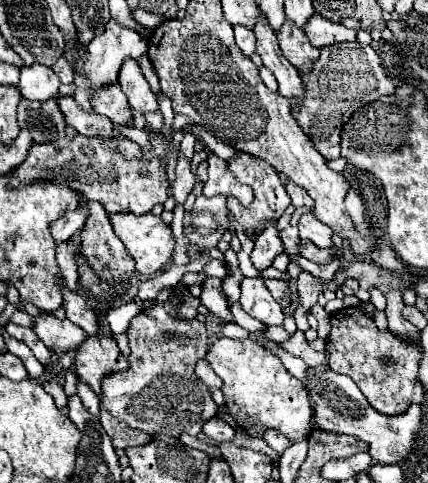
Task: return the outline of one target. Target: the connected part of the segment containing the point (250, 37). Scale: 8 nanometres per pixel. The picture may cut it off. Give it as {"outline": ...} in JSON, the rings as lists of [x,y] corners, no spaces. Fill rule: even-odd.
{"outline":[[[233,26],[233,30],[235,30],[237,46],[243,50],[245,56],[251,56],[255,52],[255,34],[253,34],[253,30],[249,30],[245,26]]]}

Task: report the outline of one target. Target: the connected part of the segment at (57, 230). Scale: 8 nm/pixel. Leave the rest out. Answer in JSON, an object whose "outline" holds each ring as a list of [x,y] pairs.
{"outline":[[[71,210],[63,214],[59,220],[55,220],[49,230],[55,242],[67,242],[75,232],[79,232],[85,224],[85,212],[83,210]]]}

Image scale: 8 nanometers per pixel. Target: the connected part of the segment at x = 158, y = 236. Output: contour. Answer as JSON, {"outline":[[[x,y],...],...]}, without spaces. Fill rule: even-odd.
{"outline":[[[123,212],[123,214],[109,214],[109,220],[113,224],[117,238],[125,244],[129,256],[135,260],[135,270],[143,278],[151,278],[153,274],[165,270],[165,266],[171,262],[175,240],[171,236],[171,228],[159,216],[153,216],[153,214],[135,216],[135,214]]]}

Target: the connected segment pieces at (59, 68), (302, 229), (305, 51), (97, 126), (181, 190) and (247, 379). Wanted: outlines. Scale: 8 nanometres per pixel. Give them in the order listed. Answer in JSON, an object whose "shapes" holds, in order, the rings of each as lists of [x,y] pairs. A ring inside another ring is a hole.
{"shapes":[[[[61,56],[61,58],[55,62],[53,70],[55,70],[55,74],[61,78],[61,82],[63,82],[63,84],[69,84],[69,82],[73,82],[73,78],[75,78],[73,66],[71,66],[71,64],[65,60],[65,56]]],[[[311,212],[303,214],[299,220],[299,238],[313,242],[317,248],[331,248],[331,228],[319,222]]],[[[285,22],[277,32],[277,40],[283,56],[301,72],[309,72],[313,68],[313,60],[319,58],[319,50],[307,42],[305,32],[299,30],[295,22]]],[[[63,96],[57,102],[59,102],[59,108],[61,108],[63,116],[65,116],[67,126],[75,128],[79,134],[83,134],[83,136],[103,136],[103,138],[113,138],[113,136],[121,134],[119,130],[113,128],[109,118],[103,118],[99,114],[83,110],[75,102],[75,98]]],[[[179,154],[179,162],[177,162],[177,168],[175,168],[175,180],[173,180],[173,186],[171,186],[175,202],[183,204],[187,200],[187,196],[191,194],[193,186],[195,186],[195,178],[189,170],[189,162]]],[[[219,338],[217,342],[213,342],[205,358],[213,366],[215,374],[223,380],[221,390],[225,396],[227,414],[235,418],[237,430],[241,426],[245,438],[263,440],[263,434],[267,430],[277,430],[291,442],[299,442],[301,438],[309,436],[313,410],[309,404],[307,390],[301,380],[297,380],[285,370],[279,358],[253,344],[251,340],[229,338]]]]}

